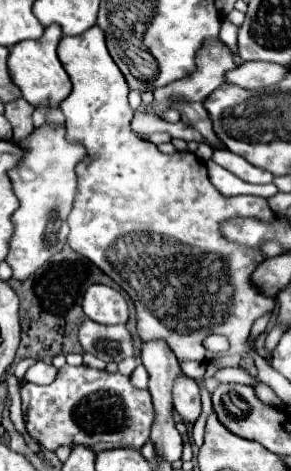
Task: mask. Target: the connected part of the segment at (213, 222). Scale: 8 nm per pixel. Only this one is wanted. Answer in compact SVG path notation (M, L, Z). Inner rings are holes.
M97 25L83 35L63 37L63 43L59 43L59 59L73 83L71 95L61 103L61 111L67 119L67 139L79 139L79 143L87 147L87 159L77 167L79 195L69 215L71 249L93 261L129 293L137 307L137 329L143 341L161 339L179 361L207 363L215 353L207 351L203 341L207 335L217 333L229 339L229 353L243 353L253 321L273 311L275 299L265 297L259 287L251 283L255 267L265 259L261 245L247 247L233 243L221 235L221 225L233 217L255 217L271 223L275 213L267 205L267 199L255 195L221 195L209 181L207 165L193 153L165 155L129 129L133 117L133 109L127 103L129 87L107 51L105 33Z

